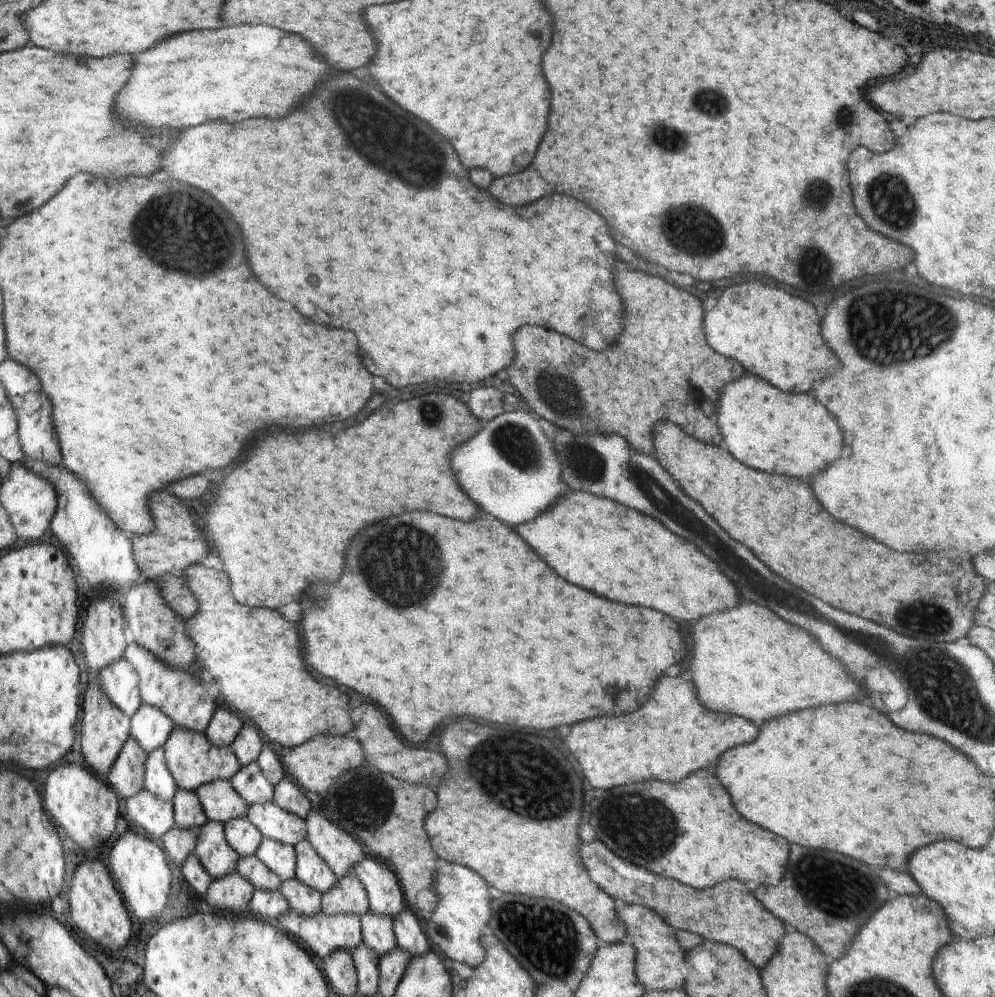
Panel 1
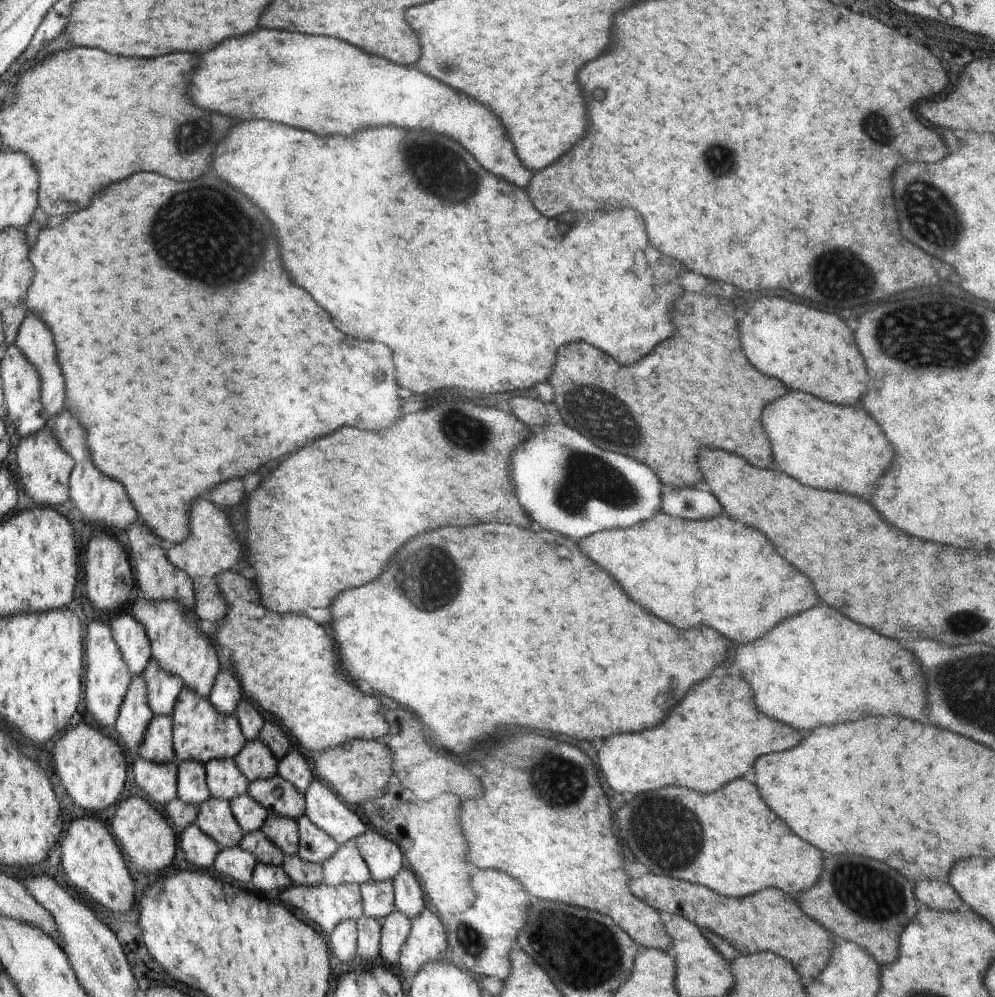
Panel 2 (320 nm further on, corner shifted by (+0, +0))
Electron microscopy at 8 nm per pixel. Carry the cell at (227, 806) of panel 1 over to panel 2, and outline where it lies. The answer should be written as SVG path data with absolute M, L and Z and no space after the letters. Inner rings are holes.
M214 759L205 764L206 782L211 797L230 800L250 788L247 776L239 769L235 759Z

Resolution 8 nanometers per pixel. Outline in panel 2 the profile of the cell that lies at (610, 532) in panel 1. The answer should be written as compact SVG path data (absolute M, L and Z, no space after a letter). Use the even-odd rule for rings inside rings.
M662 512L630 530L598 531L580 540L578 546L598 566L610 572L628 596L680 630L704 624L738 644L748 644L768 634L784 619L818 604L812 582L788 564L762 532L736 522L725 512L700 520L684 520Z

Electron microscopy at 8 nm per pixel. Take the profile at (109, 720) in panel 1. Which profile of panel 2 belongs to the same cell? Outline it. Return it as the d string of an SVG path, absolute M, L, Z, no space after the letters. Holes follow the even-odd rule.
M94 620L88 626L87 638L87 688L85 704L86 711L90 712L100 726L112 726L115 724L124 695L130 688L132 672L128 662L113 637L111 624L104 620Z

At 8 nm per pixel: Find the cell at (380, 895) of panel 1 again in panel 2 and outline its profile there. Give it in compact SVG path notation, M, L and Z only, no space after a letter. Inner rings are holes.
M368 829L356 839L360 854L375 881L392 881L398 871L406 866L400 846L378 831Z

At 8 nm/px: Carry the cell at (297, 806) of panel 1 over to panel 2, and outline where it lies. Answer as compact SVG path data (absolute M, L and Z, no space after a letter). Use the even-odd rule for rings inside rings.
M293 747L284 758L277 761L277 774L291 782L302 794L305 794L314 779L314 773L310 771L306 761L304 755Z

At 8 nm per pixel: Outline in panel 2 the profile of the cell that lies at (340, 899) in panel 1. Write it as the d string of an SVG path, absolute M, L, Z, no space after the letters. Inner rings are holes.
M357 839L347 840L322 865L323 883L335 887L346 883L356 883L360 886L371 878L371 874L362 858Z

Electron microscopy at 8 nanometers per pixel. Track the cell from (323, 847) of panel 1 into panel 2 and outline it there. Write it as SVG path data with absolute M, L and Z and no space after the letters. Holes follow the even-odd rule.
M313 779L305 794L305 811L312 824L327 832L338 844L356 839L368 826L326 782Z

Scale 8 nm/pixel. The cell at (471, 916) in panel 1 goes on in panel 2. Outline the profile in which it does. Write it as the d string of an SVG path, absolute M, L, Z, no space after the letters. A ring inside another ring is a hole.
M480 870L472 882L478 890L474 908L468 908L464 914L453 915L450 921L444 922L449 960L474 975L505 981L512 970L511 950L517 947L518 932L528 916L526 892L520 882L498 870Z

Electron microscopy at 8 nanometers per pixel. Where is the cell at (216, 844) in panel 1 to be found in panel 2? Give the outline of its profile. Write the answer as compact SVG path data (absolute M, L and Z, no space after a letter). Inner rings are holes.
M210 797L199 804L195 823L202 832L208 833L221 848L236 846L244 835L232 814L228 799Z

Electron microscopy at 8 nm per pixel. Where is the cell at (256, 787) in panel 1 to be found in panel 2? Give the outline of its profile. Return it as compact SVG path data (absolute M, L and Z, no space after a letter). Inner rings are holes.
M259 736L254 740L247 740L234 759L249 782L277 774L277 760Z

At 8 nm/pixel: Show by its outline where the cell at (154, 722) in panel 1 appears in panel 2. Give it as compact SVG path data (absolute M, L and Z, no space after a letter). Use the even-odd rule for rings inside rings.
M154 659L143 670L147 684L148 704L155 715L170 715L185 684L175 674L164 670Z

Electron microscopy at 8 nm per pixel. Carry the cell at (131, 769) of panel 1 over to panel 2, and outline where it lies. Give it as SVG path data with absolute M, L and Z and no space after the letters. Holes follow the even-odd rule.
M143 673L131 677L128 698L123 698L124 710L119 710L120 722L115 722L118 737L138 758L137 750L143 740L149 722L155 715L148 704L147 684Z

